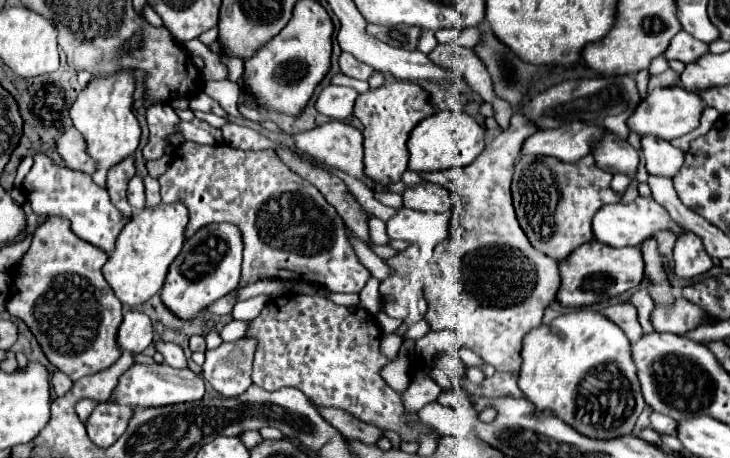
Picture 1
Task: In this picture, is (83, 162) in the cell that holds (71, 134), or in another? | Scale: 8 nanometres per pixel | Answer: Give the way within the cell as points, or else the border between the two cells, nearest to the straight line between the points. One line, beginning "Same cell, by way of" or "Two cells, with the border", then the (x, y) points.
Same cell, by way of (76, 148)

